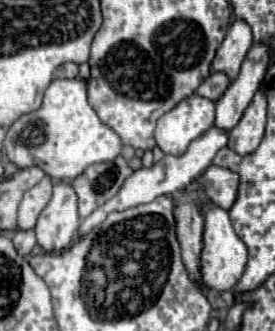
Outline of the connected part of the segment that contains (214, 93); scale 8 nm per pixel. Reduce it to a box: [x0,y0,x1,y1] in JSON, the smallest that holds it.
[197,73,231,101]

